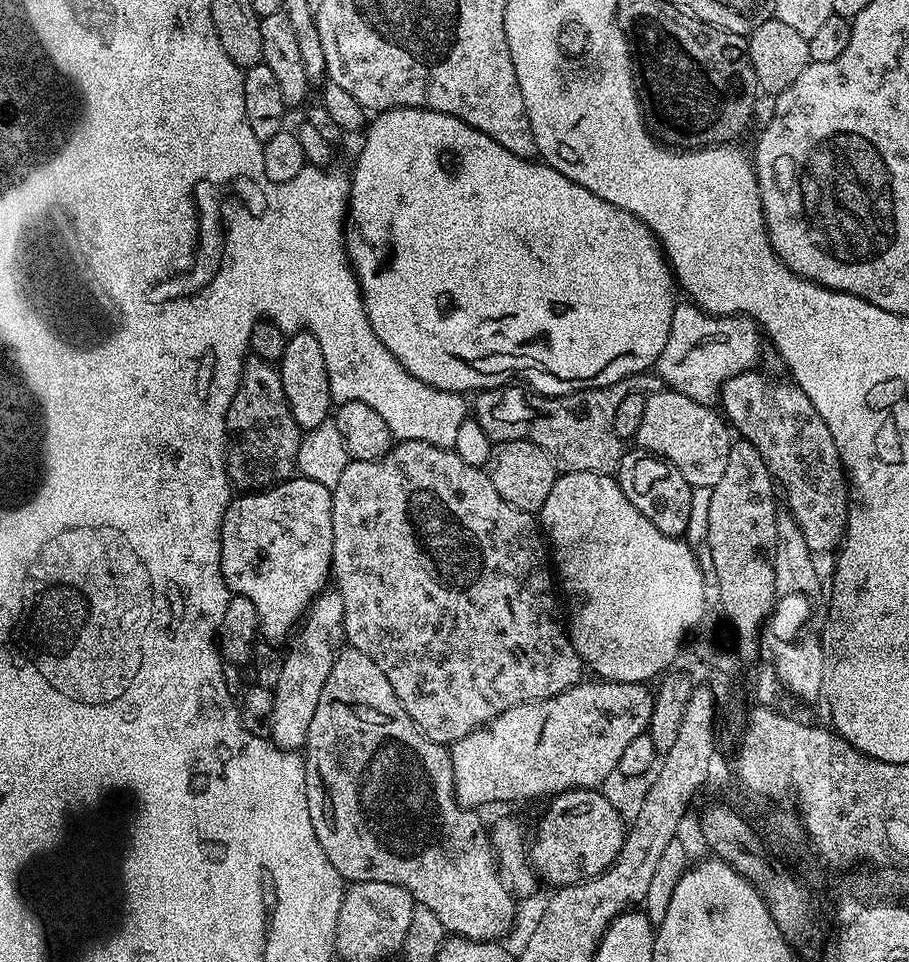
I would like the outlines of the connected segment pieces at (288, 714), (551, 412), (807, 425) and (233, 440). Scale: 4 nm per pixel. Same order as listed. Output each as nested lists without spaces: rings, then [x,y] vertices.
[[[325,590],[312,599],[302,617],[302,623],[291,637],[292,649],[284,656],[282,674],[278,674],[278,682],[272,694],[274,710],[270,739],[277,748],[300,750],[308,740],[310,721],[314,718],[314,710],[318,710],[318,694],[322,694],[322,686],[326,686],[330,666],[336,657],[331,644],[332,632],[339,633],[343,626],[344,607],[340,592]]]
[[[655,371],[640,372],[636,376],[628,376],[622,382],[614,382],[605,388],[587,388],[574,394],[565,396],[543,396],[541,392],[534,392],[527,387],[501,386],[487,389],[475,397],[474,418],[482,430],[486,430],[493,442],[502,440],[525,440],[538,446],[547,456],[552,457],[553,464],[561,473],[593,472],[603,476],[612,476],[620,466],[620,457],[626,451],[625,441],[618,438],[614,430],[614,418],[618,414],[618,406],[622,398],[631,392],[651,394],[661,391],[662,381]]]
[[[760,370],[739,372],[721,386],[718,408],[725,421],[735,431],[737,428],[740,431],[739,435],[757,448],[758,453],[768,464],[775,483],[781,489],[784,487],[784,496],[788,499],[786,511],[794,518],[798,530],[802,530],[806,546],[813,554],[828,551],[831,553],[839,549],[844,531],[848,529],[850,485],[846,469],[840,460],[838,446],[834,446],[834,438],[830,438],[830,430],[826,430],[826,422],[822,422],[818,410],[814,410],[814,402],[806,398],[806,394],[799,386],[787,379],[784,380],[771,380],[770,377],[763,376]]]
[[[255,358],[245,363],[224,427],[228,479],[237,489],[267,490],[273,484],[293,479],[302,430],[294,422],[294,414],[290,414],[279,367]]]

